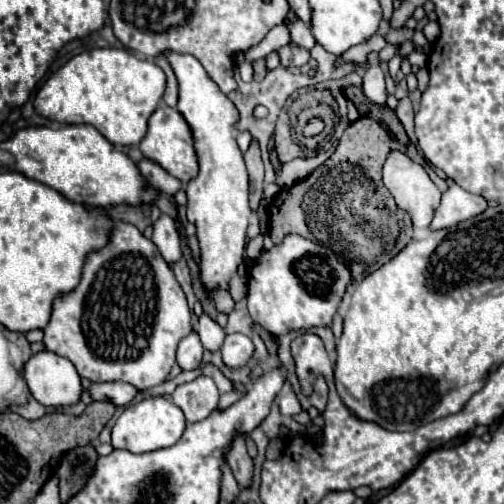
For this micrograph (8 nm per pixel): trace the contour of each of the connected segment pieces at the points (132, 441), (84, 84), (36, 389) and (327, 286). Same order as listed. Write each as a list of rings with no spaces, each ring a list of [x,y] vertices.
[[[150,397],[136,403],[130,403],[124,413],[118,417],[112,429],[112,447],[128,449],[132,453],[148,453],[162,447],[174,445],[186,429],[186,419],[180,407],[176,407],[168,397]]]
[[[92,49],[92,53],[80,53],[60,67],[36,93],[34,109],[38,115],[58,123],[88,123],[96,127],[112,145],[136,145],[146,135],[148,117],[158,107],[166,87],[164,71],[148,59],[136,59],[126,49]]]
[[[38,351],[26,361],[24,381],[32,397],[46,407],[74,405],[82,393],[76,367],[52,351]]]
[[[288,233],[280,245],[274,245],[270,251],[262,251],[262,255],[254,261],[248,279],[248,311],[254,323],[262,325],[272,335],[286,335],[288,331],[306,331],[310,327],[330,327],[340,307],[340,301],[348,291],[350,281],[352,271],[348,263],[340,261],[332,249],[302,235]]]

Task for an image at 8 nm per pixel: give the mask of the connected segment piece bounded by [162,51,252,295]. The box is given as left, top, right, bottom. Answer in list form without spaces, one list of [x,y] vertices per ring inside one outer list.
[[[164,51],[170,67],[178,79],[178,105],[176,109],[190,125],[194,137],[194,149],[200,171],[186,183],[188,195],[188,221],[196,225],[200,241],[200,279],[206,291],[212,295],[214,289],[228,289],[230,277],[236,273],[244,249],[246,229],[252,209],[248,207],[248,173],[244,167],[242,151],[236,143],[236,105],[216,87],[202,63],[194,55],[180,55],[176,51]]]

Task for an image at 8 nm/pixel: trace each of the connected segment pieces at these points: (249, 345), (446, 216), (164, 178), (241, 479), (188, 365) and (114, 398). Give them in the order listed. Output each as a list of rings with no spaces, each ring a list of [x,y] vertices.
[[[242,333],[226,335],[222,345],[222,359],[228,367],[234,367],[234,369],[244,367],[250,361],[252,353],[254,353],[254,343],[250,337]]]
[[[450,185],[442,193],[442,201],[434,213],[430,229],[444,229],[452,227],[464,219],[472,219],[486,209],[486,199],[480,195],[472,195],[464,191],[460,185]]]
[[[140,161],[138,165],[140,173],[144,175],[144,179],[148,181],[148,185],[152,185],[154,189],[158,189],[160,193],[166,193],[166,195],[176,195],[180,189],[182,189],[182,183],[180,179],[172,177],[170,173],[166,173],[158,163],[154,161]]]
[[[238,433],[230,445],[230,449],[226,451],[226,461],[232,467],[232,473],[238,481],[240,487],[250,485],[252,481],[252,459],[246,453],[246,445],[244,445],[244,435]]]
[[[192,331],[178,345],[178,357],[176,357],[178,359],[178,365],[184,371],[190,371],[190,369],[194,369],[194,367],[200,365],[202,353],[204,353],[204,347],[200,343],[200,337],[198,337],[196,331]]]
[[[112,381],[112,383],[90,383],[88,393],[92,401],[108,401],[118,407],[126,407],[136,397],[138,389],[128,383]]]

